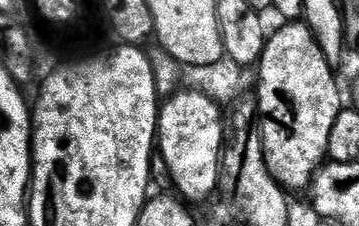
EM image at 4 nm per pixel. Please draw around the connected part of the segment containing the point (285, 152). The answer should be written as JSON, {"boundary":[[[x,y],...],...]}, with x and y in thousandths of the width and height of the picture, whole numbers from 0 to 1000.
{"boundary":[[[819,84],[744,159],[741,204],[730,230],[730,252],[719,265],[713,319],[719,319],[713,588],[727,628],[727,690],[738,699],[741,743],[749,748],[755,779],[788,792],[805,765],[819,765],[827,748],[847,743],[850,730],[864,726],[880,695],[900,690],[908,655],[908,606],[919,588],[919,553],[930,535],[930,504],[947,465],[947,451],[942,451],[942,394],[930,381],[933,310],[905,270],[903,235],[897,235],[891,208],[883,199],[883,181],[872,164],[872,146],[861,119],[838,88]]]}

